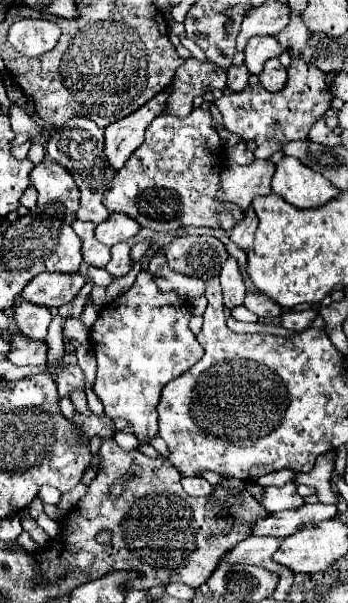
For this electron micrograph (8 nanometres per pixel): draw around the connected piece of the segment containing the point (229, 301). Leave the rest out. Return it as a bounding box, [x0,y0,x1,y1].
[218,257,246,309]

